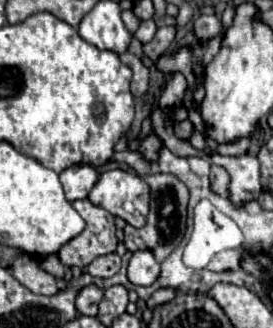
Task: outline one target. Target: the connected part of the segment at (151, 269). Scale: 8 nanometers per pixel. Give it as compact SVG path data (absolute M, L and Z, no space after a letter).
M135 251L131 261L129 261L127 273L129 273L129 281L133 285L149 287L157 281L157 277L161 273L161 267L155 261L155 257L151 255L151 251Z

